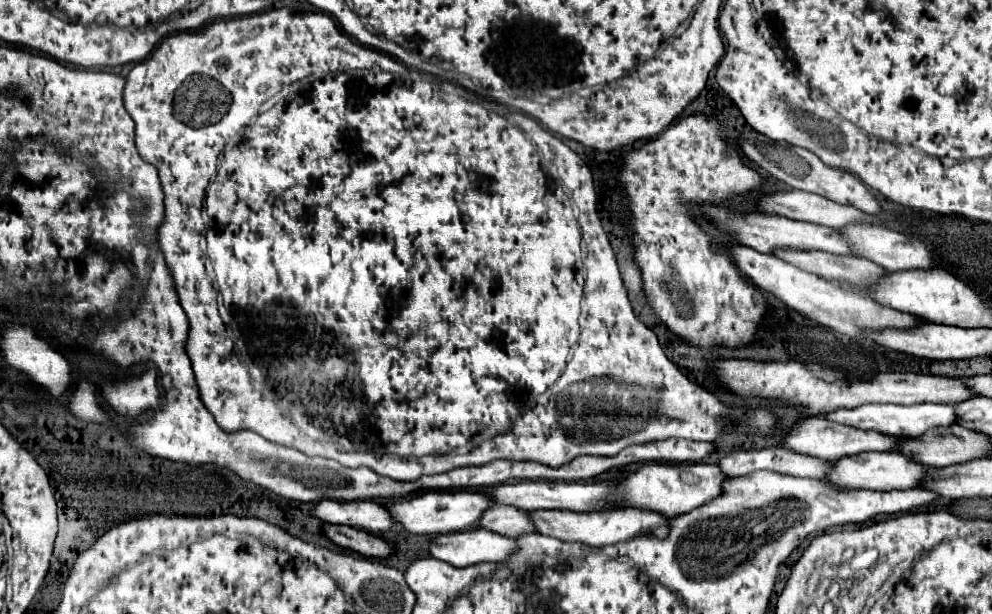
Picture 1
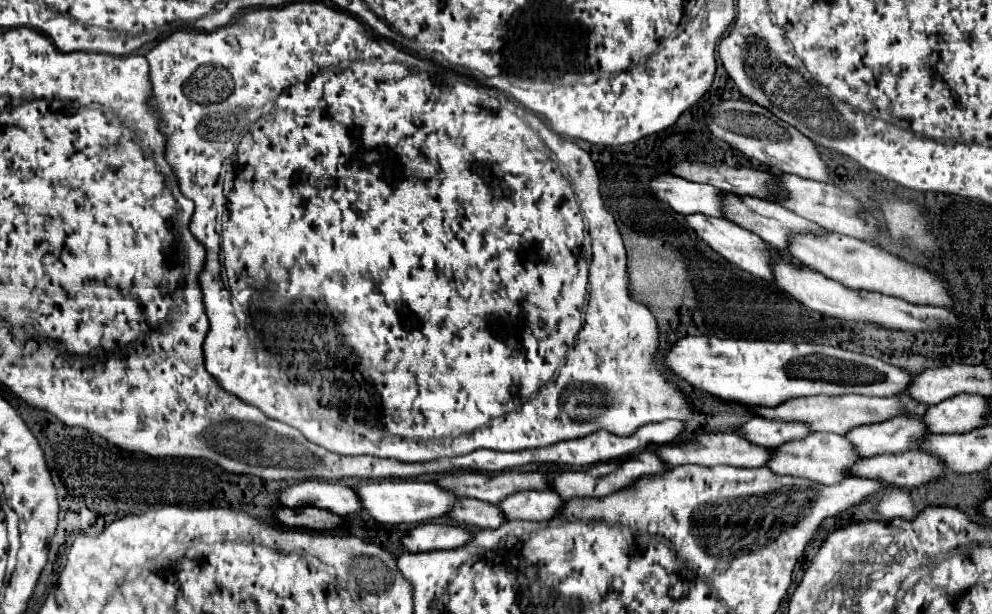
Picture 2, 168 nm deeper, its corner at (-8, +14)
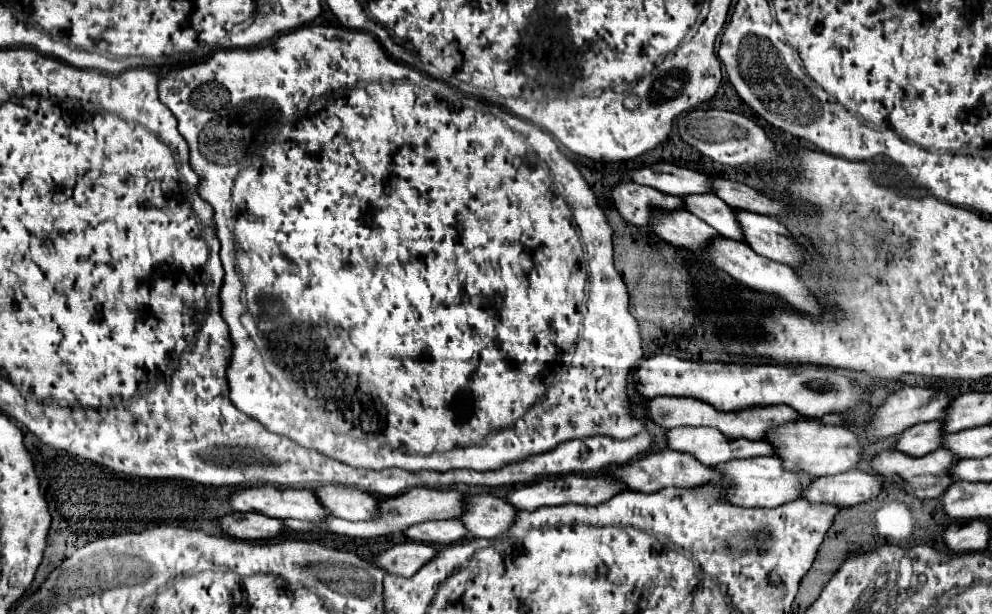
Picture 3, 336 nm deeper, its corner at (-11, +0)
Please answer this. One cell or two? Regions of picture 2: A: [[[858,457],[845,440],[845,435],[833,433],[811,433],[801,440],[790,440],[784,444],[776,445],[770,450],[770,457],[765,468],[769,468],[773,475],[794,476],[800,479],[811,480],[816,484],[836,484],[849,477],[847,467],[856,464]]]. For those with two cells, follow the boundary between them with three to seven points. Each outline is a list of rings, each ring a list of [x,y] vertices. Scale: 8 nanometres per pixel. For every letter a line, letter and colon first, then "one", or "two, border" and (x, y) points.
A: one

